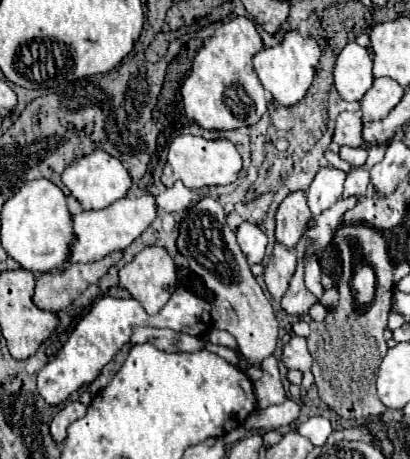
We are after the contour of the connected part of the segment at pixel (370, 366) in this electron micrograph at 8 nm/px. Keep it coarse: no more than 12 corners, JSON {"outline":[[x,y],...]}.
{"outline":[[340,299],[310,323],[320,399],[382,415],[376,373],[390,299]]}

